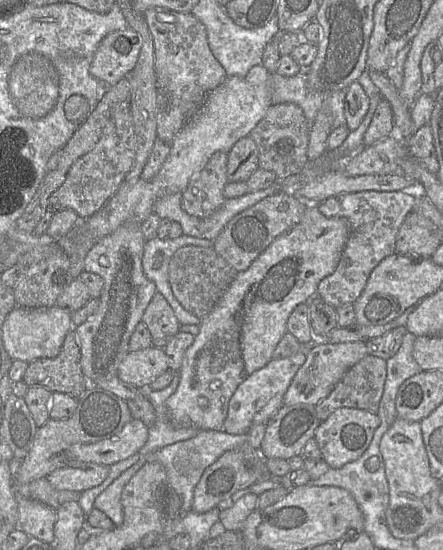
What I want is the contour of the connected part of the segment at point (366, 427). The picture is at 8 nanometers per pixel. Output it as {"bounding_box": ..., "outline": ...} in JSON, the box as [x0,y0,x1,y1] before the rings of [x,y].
{"bounding_box":[315,407,380,469],"outline":[[[349,407],[336,409],[326,420],[321,421],[315,431],[315,440],[322,453],[322,458],[332,469],[339,469],[345,464],[357,460],[369,447],[374,431],[380,424],[376,413]]]}

